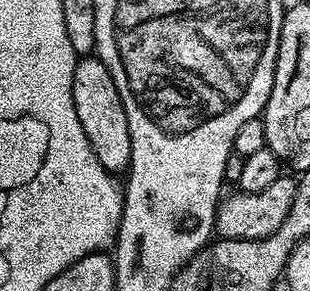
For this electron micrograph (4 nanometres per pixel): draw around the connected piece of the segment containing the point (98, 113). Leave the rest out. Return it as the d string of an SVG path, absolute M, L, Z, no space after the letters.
M91 54L79 59L72 74L72 102L76 102L76 118L84 126L84 134L92 146L92 154L104 166L107 172L118 174L118 171L129 169L132 158L132 138L128 134L128 118L124 114L124 102L120 102L120 90L108 74L108 66Z

